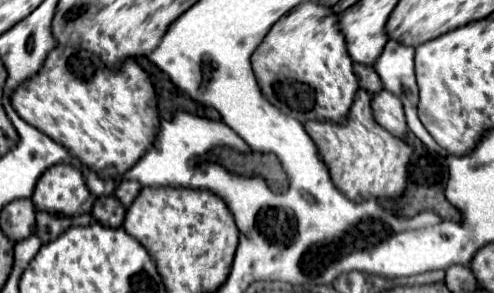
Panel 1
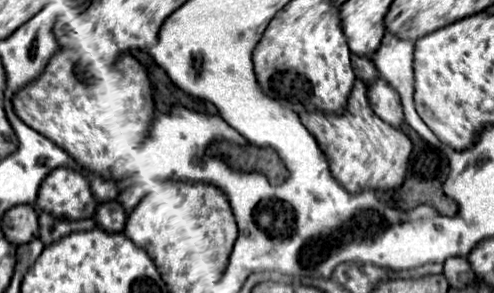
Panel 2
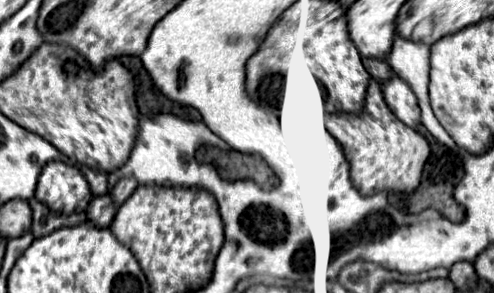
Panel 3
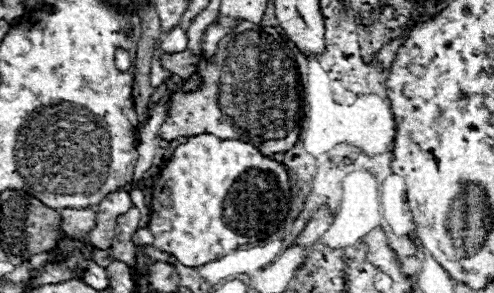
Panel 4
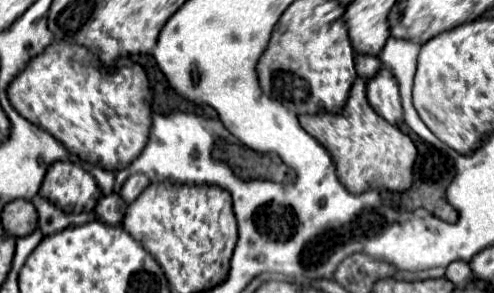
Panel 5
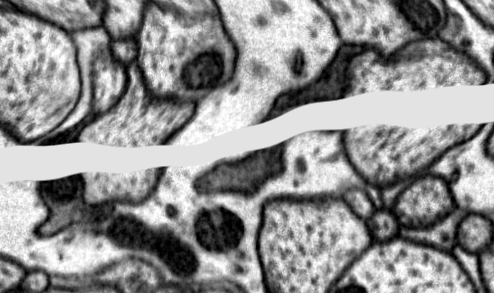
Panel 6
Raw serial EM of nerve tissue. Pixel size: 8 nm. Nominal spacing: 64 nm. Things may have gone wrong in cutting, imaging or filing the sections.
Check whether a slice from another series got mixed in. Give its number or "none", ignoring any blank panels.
4

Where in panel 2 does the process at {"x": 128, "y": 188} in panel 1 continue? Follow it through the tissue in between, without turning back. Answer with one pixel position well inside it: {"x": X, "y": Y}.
{"x": 130, "y": 198}

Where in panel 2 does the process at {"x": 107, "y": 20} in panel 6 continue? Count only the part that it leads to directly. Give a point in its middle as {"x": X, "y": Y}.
{"x": 363, "y": 17}

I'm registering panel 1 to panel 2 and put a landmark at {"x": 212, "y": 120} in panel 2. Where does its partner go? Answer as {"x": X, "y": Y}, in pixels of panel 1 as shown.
{"x": 214, "y": 126}

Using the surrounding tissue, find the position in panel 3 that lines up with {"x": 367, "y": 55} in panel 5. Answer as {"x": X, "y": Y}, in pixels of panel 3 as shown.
{"x": 375, "y": 54}

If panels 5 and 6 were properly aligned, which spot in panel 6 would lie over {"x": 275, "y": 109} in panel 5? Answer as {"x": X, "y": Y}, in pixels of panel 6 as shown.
{"x": 217, "y": 96}

